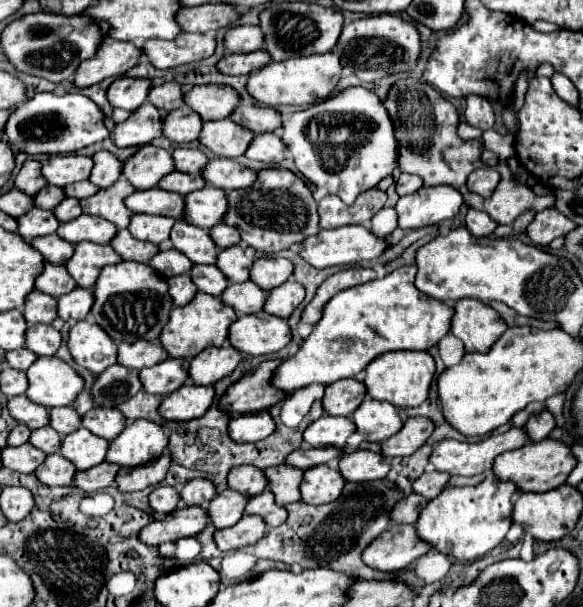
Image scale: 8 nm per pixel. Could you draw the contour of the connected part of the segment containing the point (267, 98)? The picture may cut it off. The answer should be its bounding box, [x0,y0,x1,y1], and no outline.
[247,51,341,107]

